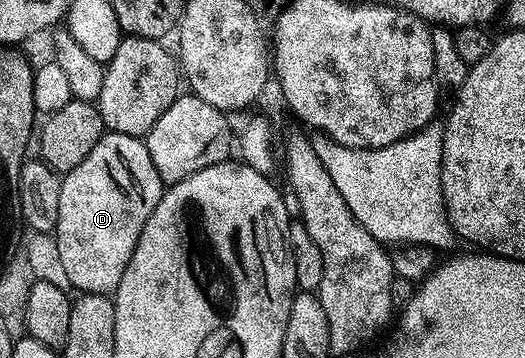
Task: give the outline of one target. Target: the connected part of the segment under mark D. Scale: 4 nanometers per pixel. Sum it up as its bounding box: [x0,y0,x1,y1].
[55,132,165,295]

